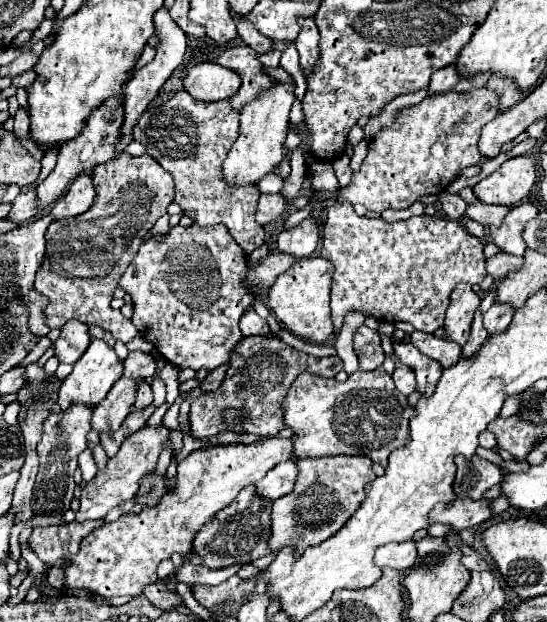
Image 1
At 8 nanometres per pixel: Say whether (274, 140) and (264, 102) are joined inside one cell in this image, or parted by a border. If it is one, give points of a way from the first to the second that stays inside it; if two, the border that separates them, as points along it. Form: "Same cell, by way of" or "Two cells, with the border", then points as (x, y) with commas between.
Same cell, by way of (264, 124)

